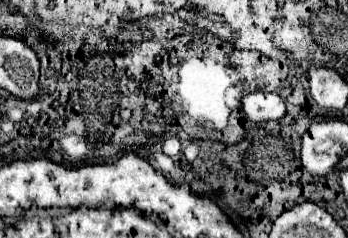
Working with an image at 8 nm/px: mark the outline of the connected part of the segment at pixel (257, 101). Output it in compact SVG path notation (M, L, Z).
M248 93L240 99L244 113L252 121L280 121L286 115L286 107L276 93Z

